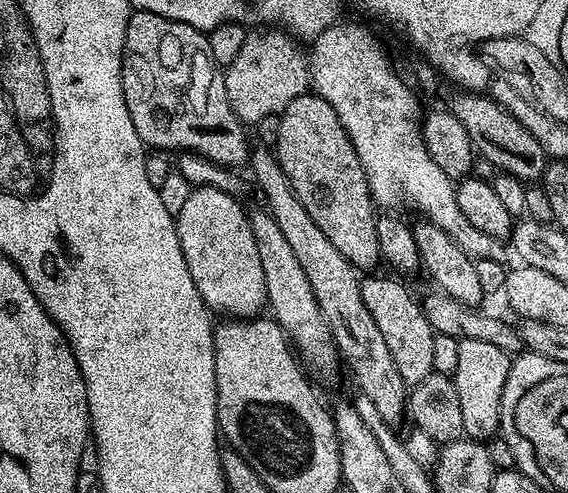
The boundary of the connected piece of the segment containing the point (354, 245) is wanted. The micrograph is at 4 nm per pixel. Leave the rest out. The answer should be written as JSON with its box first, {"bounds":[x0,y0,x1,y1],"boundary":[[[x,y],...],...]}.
{"bounds":[276,91,380,271],"boundary":[[[307,91],[292,99],[280,116],[282,122],[276,156],[296,199],[300,199],[300,203],[304,203],[304,211],[312,215],[312,223],[316,223],[316,227],[324,231],[328,243],[332,243],[332,247],[336,247],[336,251],[340,251],[340,255],[344,255],[344,259],[348,259],[348,263],[352,263],[355,269],[365,271],[374,264],[379,264],[380,254],[376,239],[378,217],[374,200],[370,198],[370,184],[352,147],[352,139],[348,139],[336,111],[332,111],[330,104],[317,93]]]}

